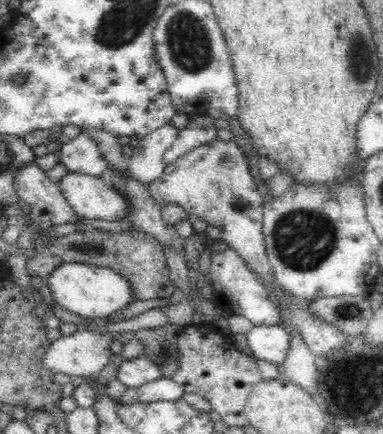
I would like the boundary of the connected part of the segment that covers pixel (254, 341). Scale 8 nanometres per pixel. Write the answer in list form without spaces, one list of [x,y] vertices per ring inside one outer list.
[[[280,325],[253,326],[246,333],[246,337],[256,357],[277,365],[283,364],[290,350],[290,333]]]

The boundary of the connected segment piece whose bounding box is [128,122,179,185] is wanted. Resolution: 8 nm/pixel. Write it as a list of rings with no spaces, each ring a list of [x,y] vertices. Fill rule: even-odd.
[[[170,122],[141,138],[128,160],[129,174],[147,185],[159,179],[166,166],[163,156],[176,140],[178,133],[179,129]]]

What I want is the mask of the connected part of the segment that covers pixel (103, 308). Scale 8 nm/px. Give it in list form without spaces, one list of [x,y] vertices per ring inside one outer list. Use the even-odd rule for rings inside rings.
[[[66,262],[47,277],[47,285],[51,289],[52,300],[62,308],[74,312],[85,319],[104,318],[124,310],[128,304],[136,301],[136,293],[132,284],[115,270],[106,267],[82,264],[80,262]]]

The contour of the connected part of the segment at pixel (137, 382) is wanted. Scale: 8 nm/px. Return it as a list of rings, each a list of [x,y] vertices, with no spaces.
[[[146,355],[124,359],[116,374],[116,378],[122,381],[126,388],[141,387],[143,384],[158,380],[160,377],[158,363],[154,363]]]

